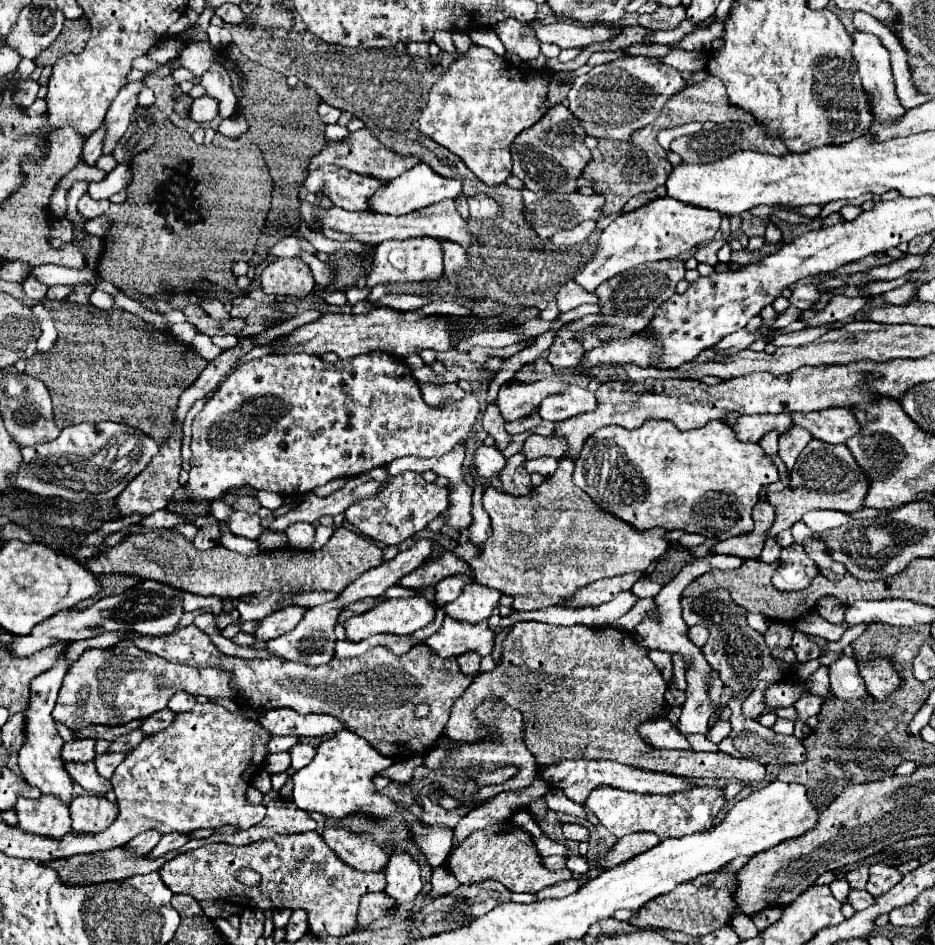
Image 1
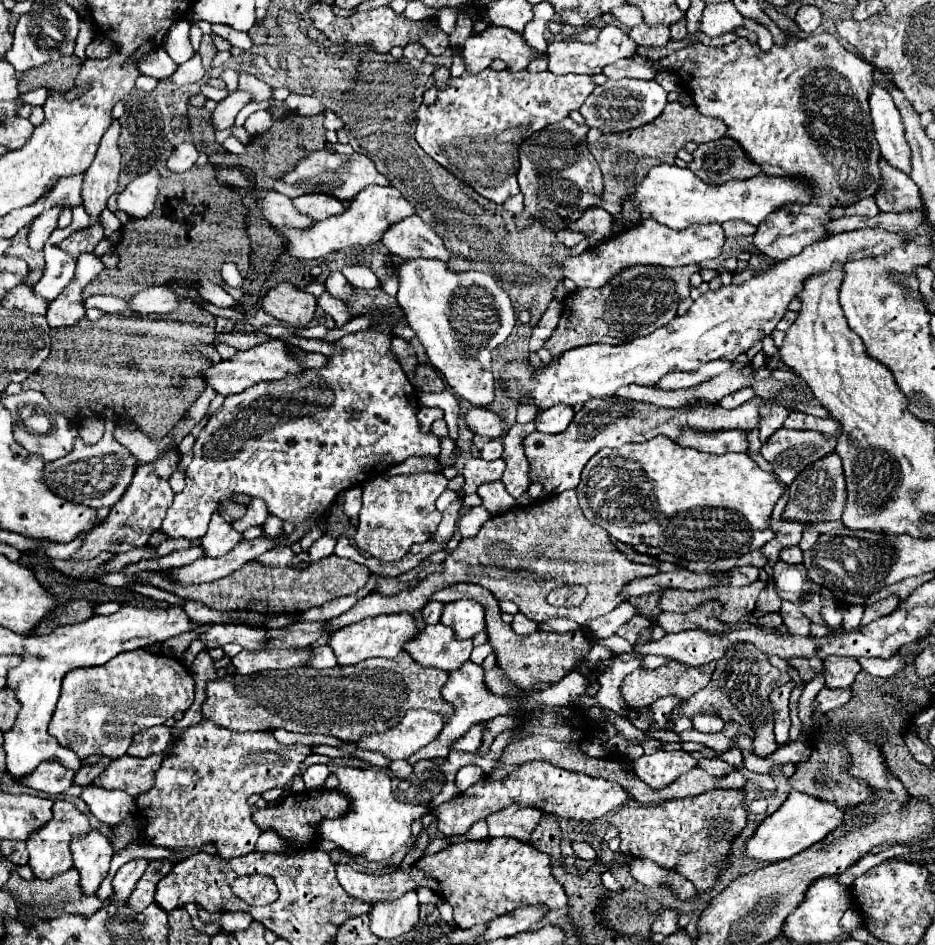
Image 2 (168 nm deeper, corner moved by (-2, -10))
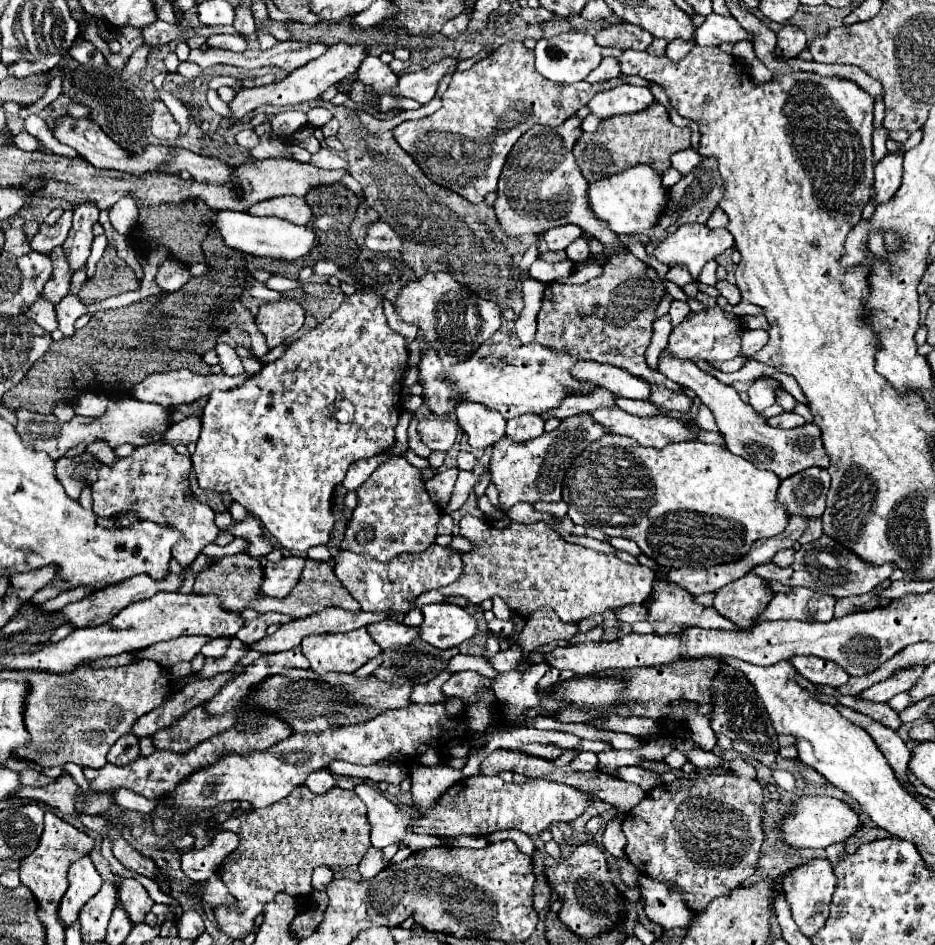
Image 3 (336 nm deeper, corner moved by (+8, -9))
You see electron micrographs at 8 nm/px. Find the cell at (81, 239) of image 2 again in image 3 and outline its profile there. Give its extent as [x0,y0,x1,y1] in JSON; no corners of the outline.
[40,247,72,305]

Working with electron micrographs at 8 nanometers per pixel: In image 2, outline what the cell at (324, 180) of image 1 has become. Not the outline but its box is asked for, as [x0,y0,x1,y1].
[294,194,346,220]

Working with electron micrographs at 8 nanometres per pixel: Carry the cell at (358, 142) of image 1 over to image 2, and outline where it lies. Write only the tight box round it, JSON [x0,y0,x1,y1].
[274,150,390,200]

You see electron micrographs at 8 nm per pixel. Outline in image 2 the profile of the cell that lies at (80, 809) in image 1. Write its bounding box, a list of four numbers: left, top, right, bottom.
[70,828,112,894]

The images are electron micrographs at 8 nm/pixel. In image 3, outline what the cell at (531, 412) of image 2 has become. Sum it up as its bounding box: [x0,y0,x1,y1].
[490,413,606,513]

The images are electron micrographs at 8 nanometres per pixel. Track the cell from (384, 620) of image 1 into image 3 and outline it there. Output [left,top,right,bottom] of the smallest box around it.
[300,627,382,673]

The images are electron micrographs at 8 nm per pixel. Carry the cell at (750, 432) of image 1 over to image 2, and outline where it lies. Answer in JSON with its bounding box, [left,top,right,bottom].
[676,430,748,454]

